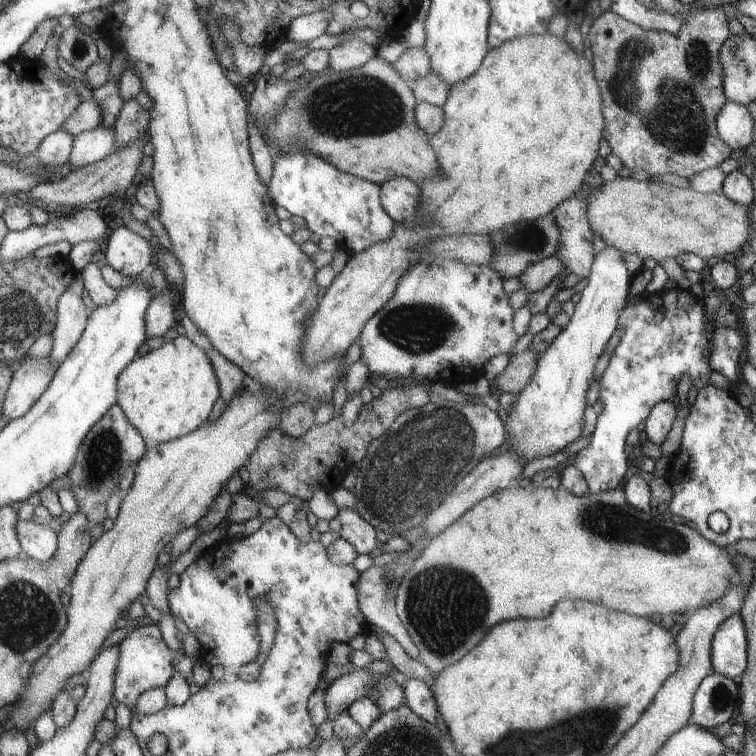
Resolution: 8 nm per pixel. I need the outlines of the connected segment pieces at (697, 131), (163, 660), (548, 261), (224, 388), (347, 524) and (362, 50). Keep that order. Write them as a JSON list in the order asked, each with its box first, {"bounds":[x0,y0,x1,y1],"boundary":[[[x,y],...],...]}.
[{"bounds":[585,9,736,179],"boundary":[[[722,9],[692,10],[675,33],[644,29],[612,10],[586,24],[585,37],[596,62],[599,90],[604,90],[604,118],[608,118],[604,140],[631,172],[644,170],[662,176],[672,173],[690,179],[736,155],[719,134],[719,115],[728,102],[722,90],[720,53],[728,39],[730,21]]]},{"bounds":[114,623,176,709],"boundary":[[[156,623],[132,628],[130,634],[119,646],[121,657],[116,670],[114,695],[117,701],[131,709],[132,706],[139,704],[139,698],[149,689],[168,685],[172,674],[175,674],[172,658],[175,658],[176,654],[164,642],[162,632]]]},{"bounds":[520,255,564,294],"boundary":[[[553,255],[530,264],[520,274],[520,282],[522,282],[522,286],[526,288],[529,294],[536,293],[538,290],[548,286],[554,278],[558,278],[564,271],[564,268],[564,262]]]},{"bounds":[207,348,247,406],"boundary":[[[211,348],[207,351],[207,355],[210,356],[211,362],[214,364],[215,372],[219,380],[219,388],[222,392],[221,397],[226,406],[228,406],[230,400],[234,398],[234,394],[238,390],[242,390],[244,385],[247,384],[247,378],[236,364],[230,363],[230,360],[220,355],[218,350]]]},{"bounds":[338,508,380,555],"boundary":[[[339,508],[338,517],[342,523],[340,536],[348,540],[354,548],[357,555],[370,554],[380,546],[376,538],[376,530],[366,523],[366,520],[352,508]]]},{"bounds":[328,39,377,72],"boundary":[[[358,39],[345,41],[328,52],[328,70],[346,72],[364,66],[376,55],[377,48]]]}]

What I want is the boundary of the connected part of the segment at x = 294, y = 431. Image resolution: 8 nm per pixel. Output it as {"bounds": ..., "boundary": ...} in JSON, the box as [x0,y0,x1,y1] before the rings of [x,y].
{"bounds":[275,403,315,440],"boundary":[[[297,403],[281,410],[279,425],[275,428],[293,440],[309,433],[314,426],[314,416],[315,410],[308,404]]]}

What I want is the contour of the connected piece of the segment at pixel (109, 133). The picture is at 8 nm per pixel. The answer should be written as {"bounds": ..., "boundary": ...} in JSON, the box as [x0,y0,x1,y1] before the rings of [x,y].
{"bounds":[64,125,117,170],"boundary":[[[103,125],[76,135],[71,156],[64,170],[86,167],[108,157],[117,150],[114,136],[116,136],[114,126]]]}

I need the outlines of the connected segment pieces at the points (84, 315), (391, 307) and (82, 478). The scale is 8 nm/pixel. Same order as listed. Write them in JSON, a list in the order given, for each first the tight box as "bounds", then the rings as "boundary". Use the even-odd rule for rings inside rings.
[{"bounds":[49,271,90,365],"boundary":[[[78,271],[67,293],[58,301],[58,321],[55,330],[52,330],[54,342],[52,353],[49,355],[58,365],[66,359],[86,329],[90,310],[82,299],[84,289],[85,278]]]},{"bounds":[359,257,518,386],"boundary":[[[437,257],[431,258],[430,260],[420,260],[411,269],[411,272],[403,278],[403,281],[400,282],[399,288],[395,290],[395,296],[391,301],[364,326],[363,333],[359,337],[362,346],[361,360],[370,372],[384,374],[386,376],[396,375],[401,378],[410,377],[411,375],[422,375],[429,379],[432,384],[440,382],[450,386],[472,380],[476,381],[478,378],[484,376],[484,364],[491,358],[500,353],[506,354],[509,357],[511,356],[510,354],[513,352],[512,348],[514,348],[514,344],[518,340],[518,332],[512,328],[512,314],[514,314],[514,308],[510,304],[506,304],[506,292],[502,288],[502,277],[491,266],[467,264],[466,262],[455,259],[449,260]]]},{"bounds":[67,404,149,525],"boundary":[[[120,404],[112,406],[108,413],[87,434],[80,449],[79,456],[71,471],[67,474],[74,497],[78,502],[78,511],[86,514],[93,525],[103,524],[106,515],[106,504],[110,494],[120,492],[120,478],[128,466],[140,461],[146,456],[149,443],[127,418],[126,412]]]}]

